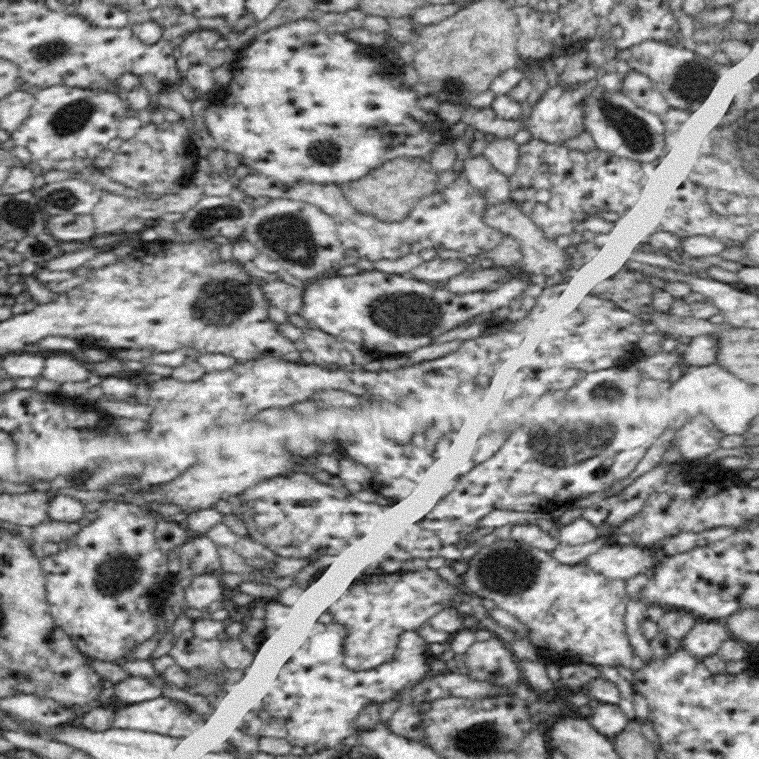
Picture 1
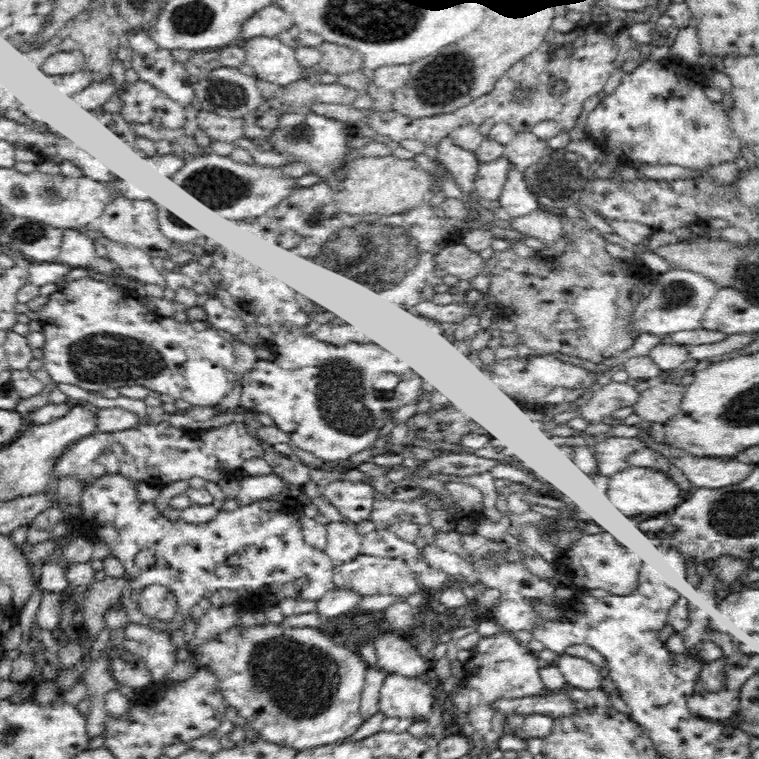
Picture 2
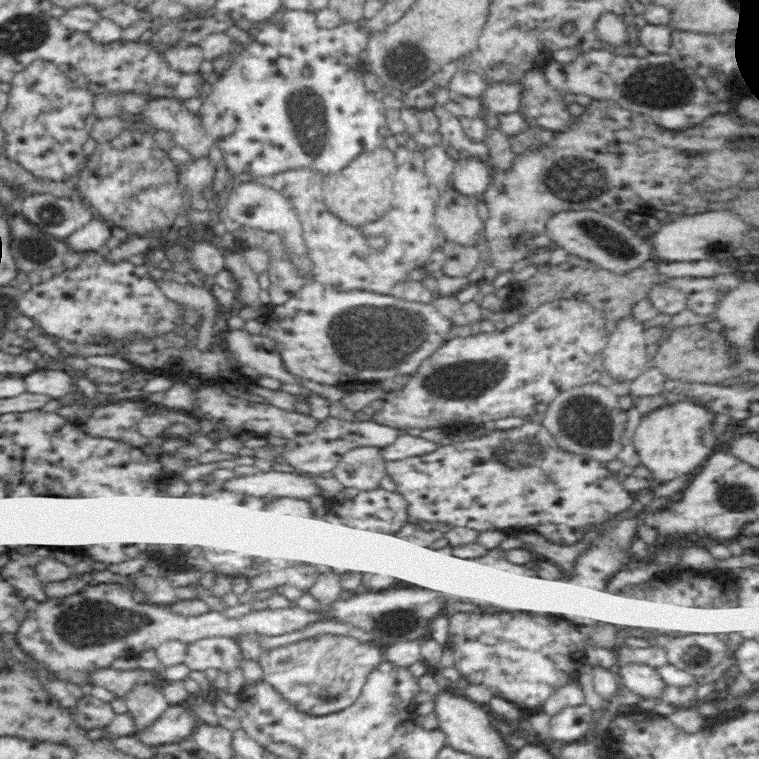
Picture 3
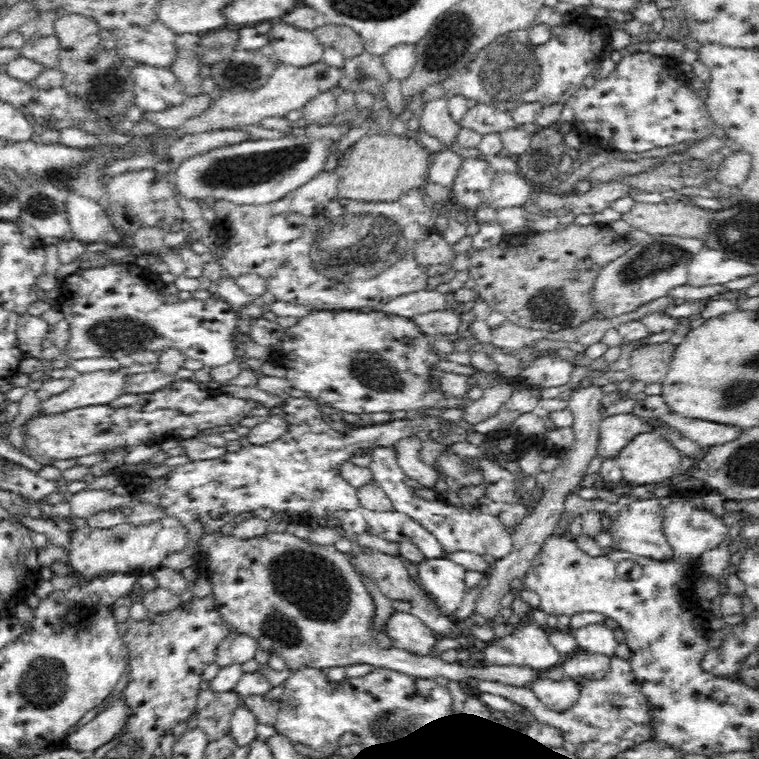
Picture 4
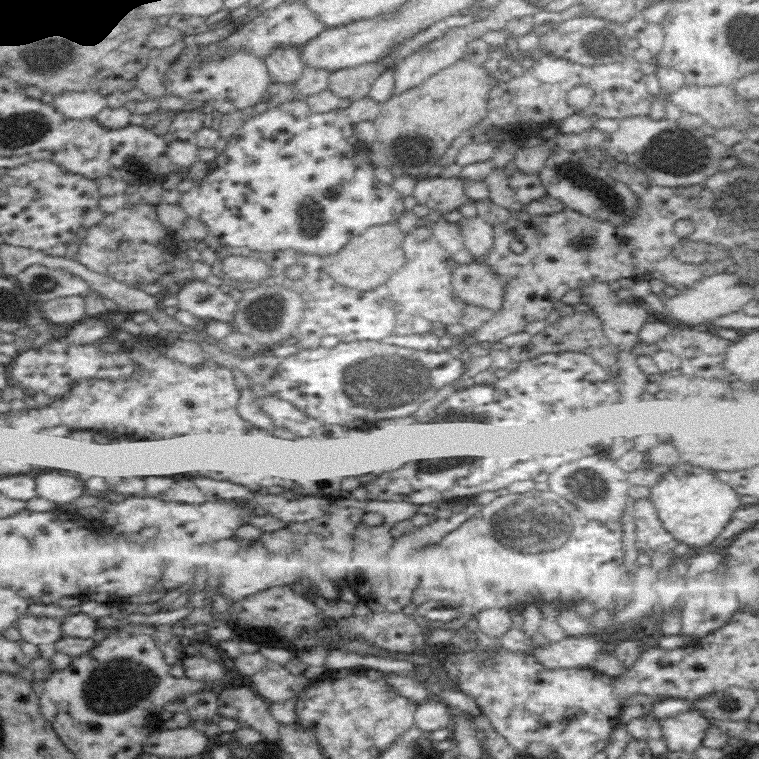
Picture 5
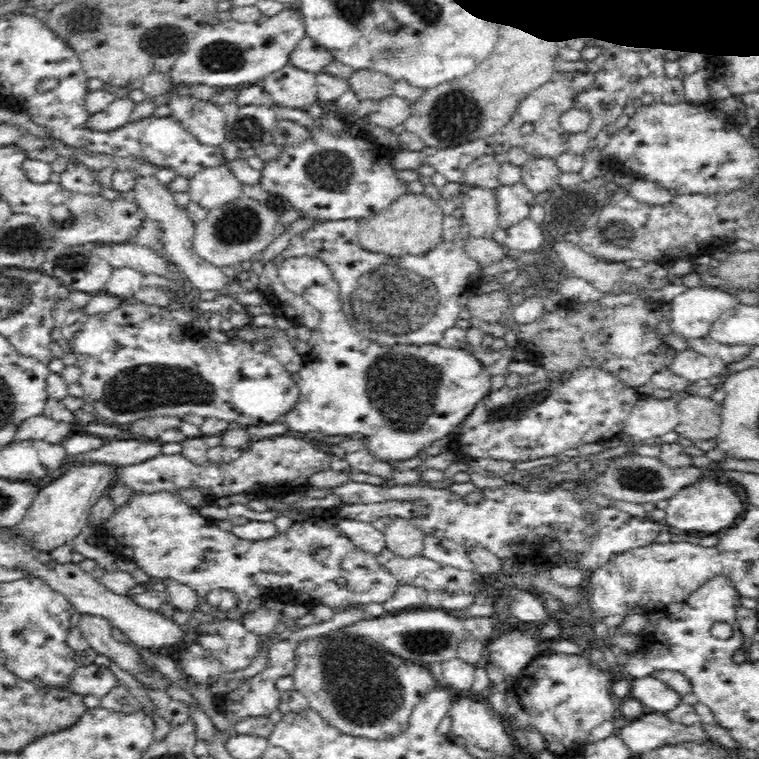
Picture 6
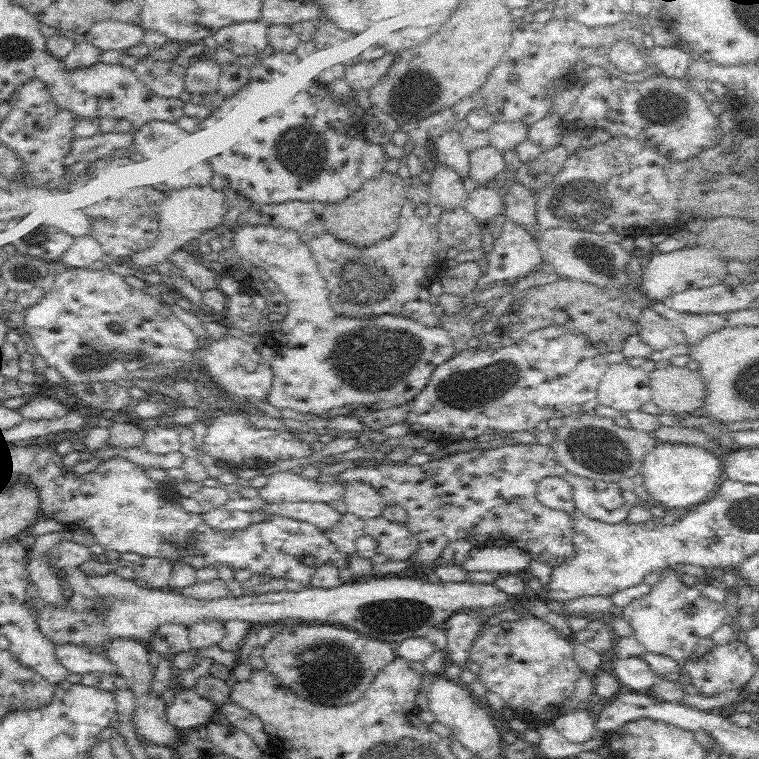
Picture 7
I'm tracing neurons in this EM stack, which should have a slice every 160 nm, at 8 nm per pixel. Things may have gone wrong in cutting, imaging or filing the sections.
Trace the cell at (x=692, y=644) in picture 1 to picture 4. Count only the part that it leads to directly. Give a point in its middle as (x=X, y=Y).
(x=594, y=639)

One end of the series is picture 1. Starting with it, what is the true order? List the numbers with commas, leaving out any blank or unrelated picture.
1, 5, 3, 7, 6, 2, 4

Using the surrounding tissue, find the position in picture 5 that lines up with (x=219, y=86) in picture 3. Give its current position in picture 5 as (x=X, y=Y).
(x=213, y=171)

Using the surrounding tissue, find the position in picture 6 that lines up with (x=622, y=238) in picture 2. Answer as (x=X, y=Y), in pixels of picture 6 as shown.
(x=634, y=261)

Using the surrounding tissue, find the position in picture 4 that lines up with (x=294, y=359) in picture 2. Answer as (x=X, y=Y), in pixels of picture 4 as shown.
(x=308, y=320)

